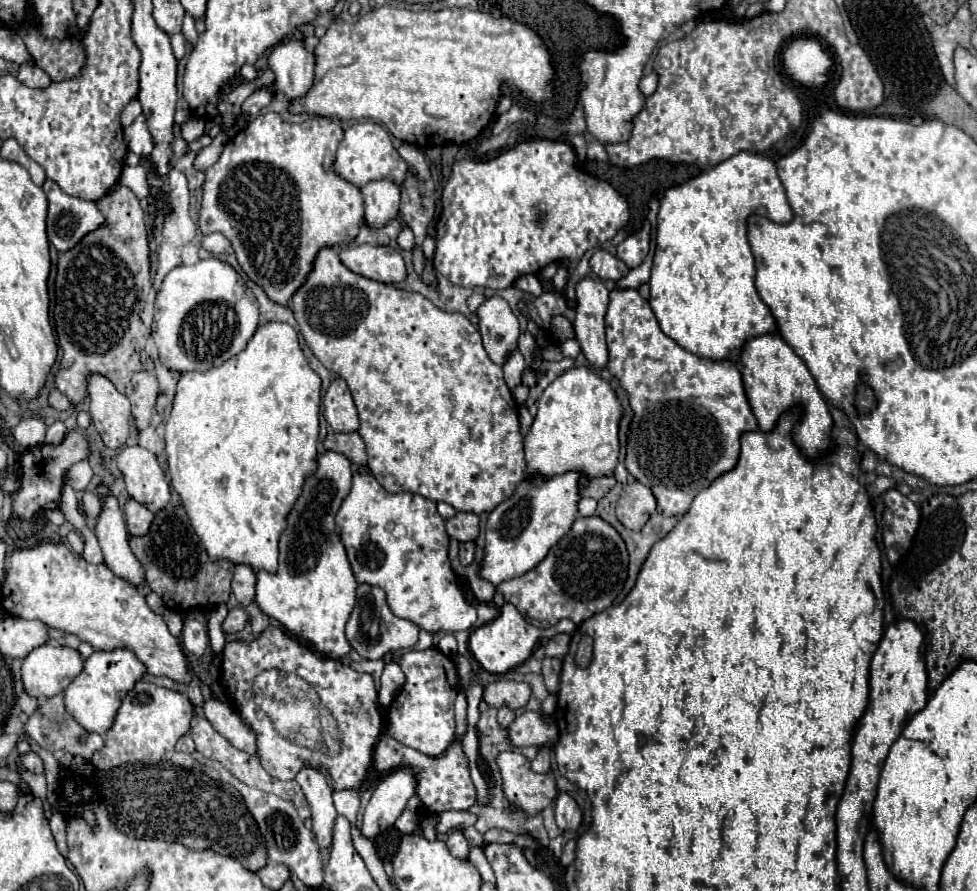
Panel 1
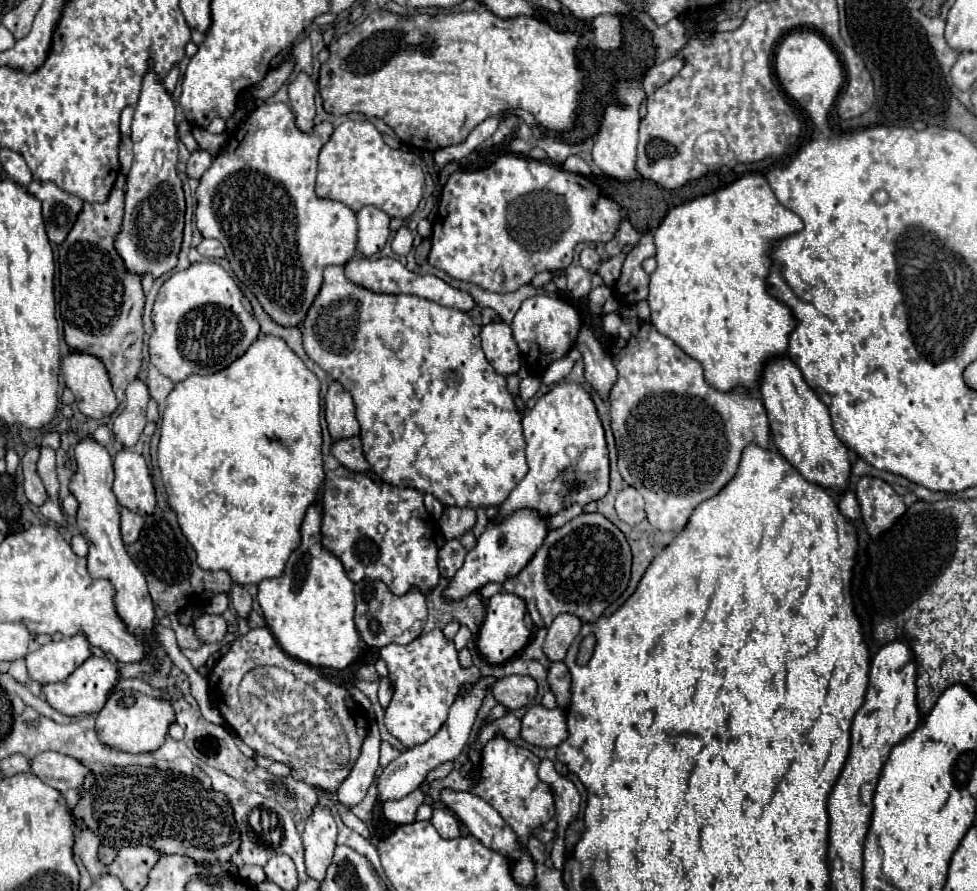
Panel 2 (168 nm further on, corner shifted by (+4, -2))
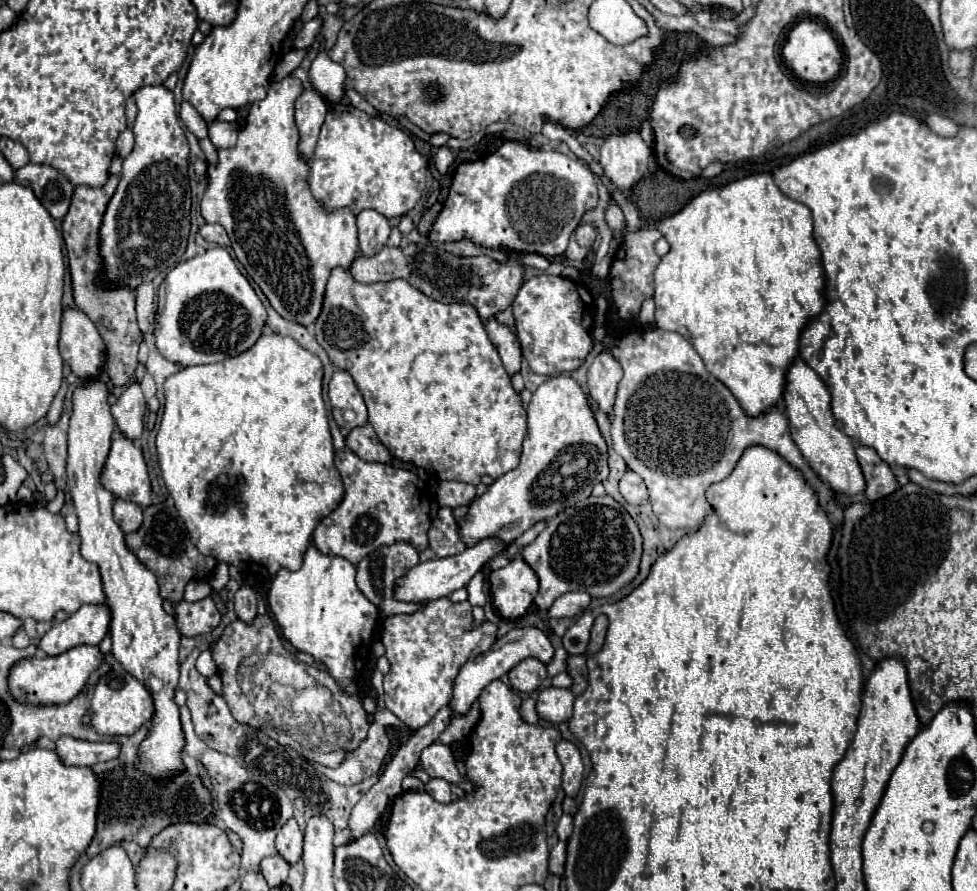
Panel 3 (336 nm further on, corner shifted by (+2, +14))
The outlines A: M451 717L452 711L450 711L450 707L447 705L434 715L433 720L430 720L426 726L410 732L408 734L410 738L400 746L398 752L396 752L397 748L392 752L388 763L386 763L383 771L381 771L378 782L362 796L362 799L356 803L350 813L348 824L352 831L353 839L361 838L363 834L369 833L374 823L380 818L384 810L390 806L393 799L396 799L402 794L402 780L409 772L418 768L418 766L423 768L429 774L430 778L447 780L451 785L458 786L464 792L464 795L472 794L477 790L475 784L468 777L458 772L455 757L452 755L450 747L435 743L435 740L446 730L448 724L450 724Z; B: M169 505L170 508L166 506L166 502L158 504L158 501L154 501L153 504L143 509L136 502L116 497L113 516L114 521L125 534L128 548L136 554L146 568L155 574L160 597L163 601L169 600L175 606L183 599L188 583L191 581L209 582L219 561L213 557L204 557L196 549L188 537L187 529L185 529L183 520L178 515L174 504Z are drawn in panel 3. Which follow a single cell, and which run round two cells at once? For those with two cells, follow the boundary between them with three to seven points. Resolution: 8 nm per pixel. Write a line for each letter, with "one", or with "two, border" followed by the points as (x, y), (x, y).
A: two, border (434, 743), (431, 743), (420, 754), (418, 759), (419, 765)
B: two, border (143, 509), (142, 522), (139, 527), (125, 535)

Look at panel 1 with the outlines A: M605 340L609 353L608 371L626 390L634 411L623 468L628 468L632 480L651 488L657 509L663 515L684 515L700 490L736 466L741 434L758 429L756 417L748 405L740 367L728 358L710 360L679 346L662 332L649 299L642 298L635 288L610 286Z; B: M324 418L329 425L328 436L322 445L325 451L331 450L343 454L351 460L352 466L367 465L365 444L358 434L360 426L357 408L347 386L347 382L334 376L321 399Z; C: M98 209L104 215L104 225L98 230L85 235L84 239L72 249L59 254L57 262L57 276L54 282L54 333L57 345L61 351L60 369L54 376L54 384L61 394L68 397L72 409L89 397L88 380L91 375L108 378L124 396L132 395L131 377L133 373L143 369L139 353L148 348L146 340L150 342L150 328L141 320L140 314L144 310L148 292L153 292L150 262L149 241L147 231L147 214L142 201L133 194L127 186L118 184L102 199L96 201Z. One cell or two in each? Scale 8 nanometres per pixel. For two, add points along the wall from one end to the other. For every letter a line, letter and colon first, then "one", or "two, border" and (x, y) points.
A: one
B: two, border (330, 430), (337, 432), (357, 431)
C: one

